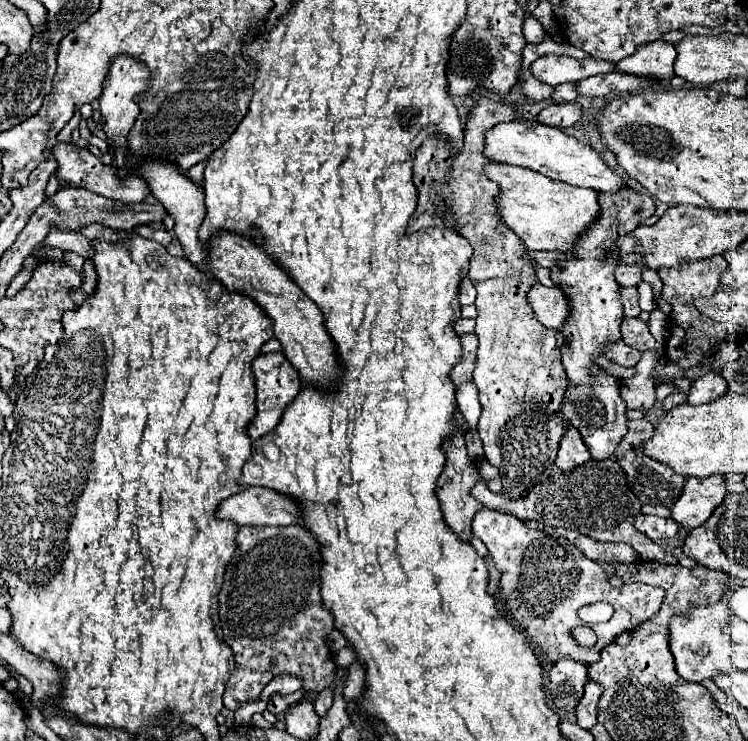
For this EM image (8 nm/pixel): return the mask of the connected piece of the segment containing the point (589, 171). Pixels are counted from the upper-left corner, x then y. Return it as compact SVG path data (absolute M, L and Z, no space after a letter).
M511 120L511 122L501 122L493 126L485 134L483 154L491 162L523 166L551 180L561 180L571 186L593 188L597 192L611 192L625 186L623 178L617 176L595 150L591 150L587 144L579 142L577 138L567 136L559 128L545 126L537 120Z

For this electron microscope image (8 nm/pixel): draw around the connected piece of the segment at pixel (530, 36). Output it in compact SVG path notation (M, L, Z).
M529 16L529 18L525 20L525 24L523 24L523 34L525 34L527 42L531 42L531 44L539 44L539 42L543 42L543 40L547 38L543 26L541 26L533 16Z

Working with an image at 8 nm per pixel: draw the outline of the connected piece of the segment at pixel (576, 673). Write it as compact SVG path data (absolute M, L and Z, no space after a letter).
M559 660L549 670L547 698L559 710L575 710L583 698L583 686L587 682L587 664L577 660Z

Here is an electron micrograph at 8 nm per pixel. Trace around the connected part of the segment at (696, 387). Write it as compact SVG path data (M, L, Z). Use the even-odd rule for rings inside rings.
M709 372L697 380L691 382L691 388L687 392L689 404L707 404L711 400L717 400L727 392L727 382L721 374Z

